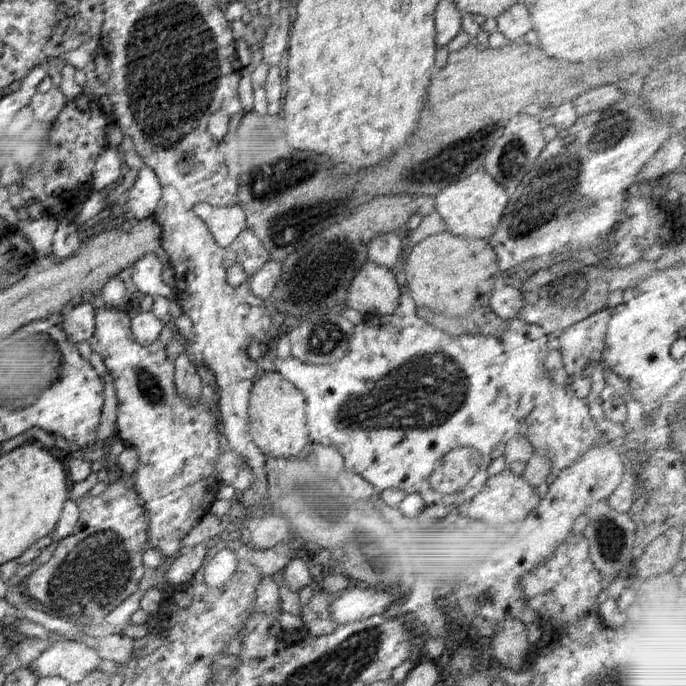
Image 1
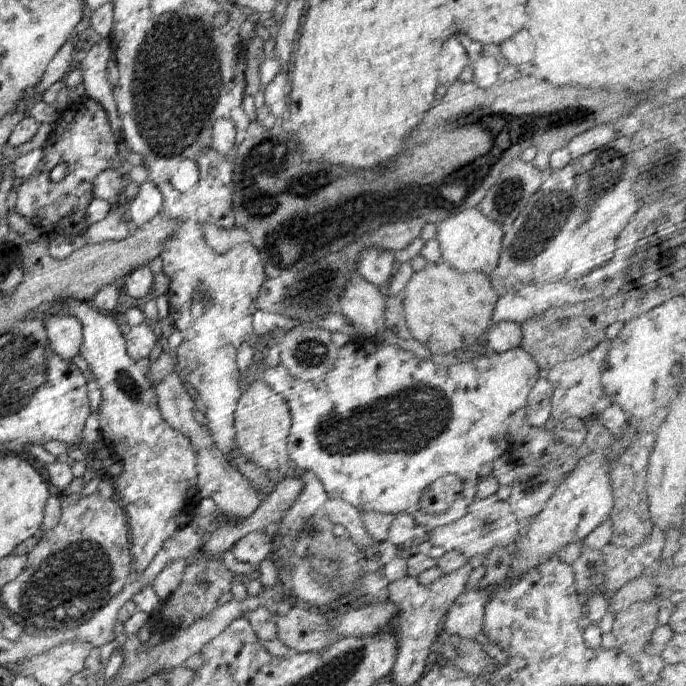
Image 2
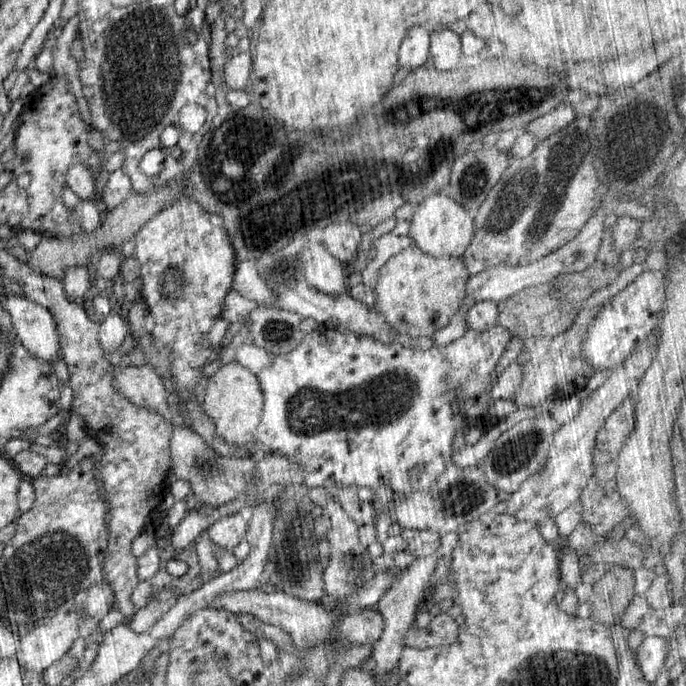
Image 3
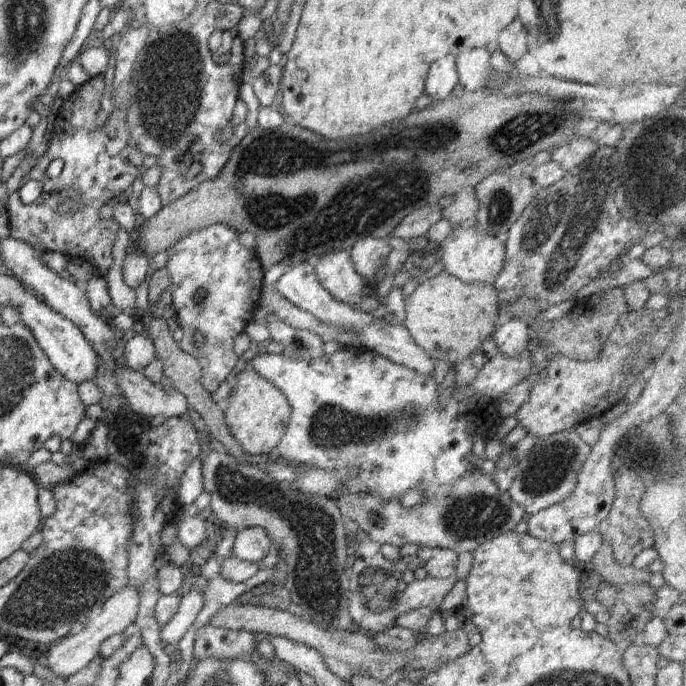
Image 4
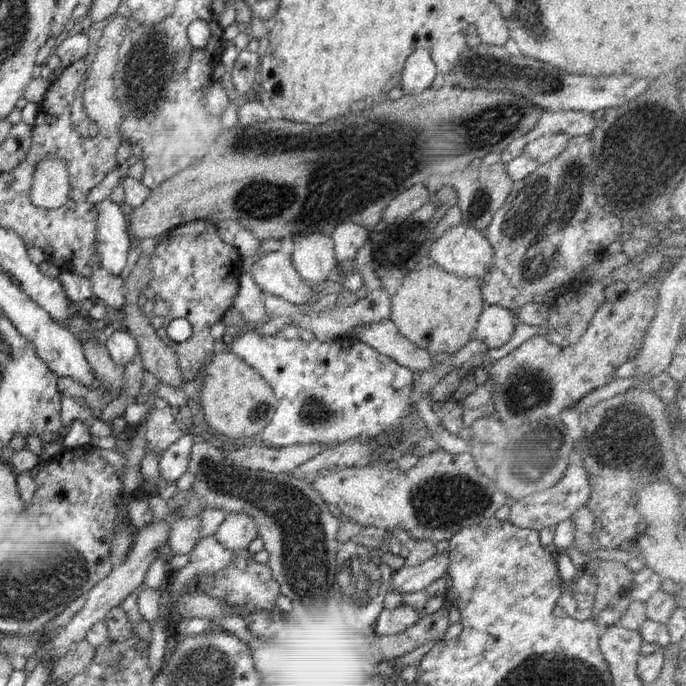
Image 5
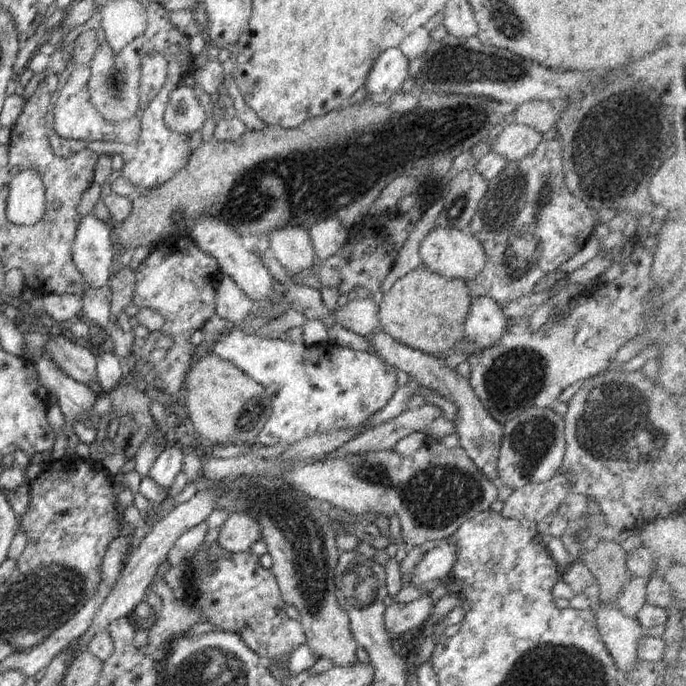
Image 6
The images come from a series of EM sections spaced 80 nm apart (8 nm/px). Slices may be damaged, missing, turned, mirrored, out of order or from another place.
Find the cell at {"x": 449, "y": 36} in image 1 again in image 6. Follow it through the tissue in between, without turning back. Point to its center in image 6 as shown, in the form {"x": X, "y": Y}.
{"x": 390, "y": 73}

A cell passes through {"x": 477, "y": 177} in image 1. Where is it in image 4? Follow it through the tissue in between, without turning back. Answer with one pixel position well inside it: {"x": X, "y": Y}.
{"x": 476, "y": 257}

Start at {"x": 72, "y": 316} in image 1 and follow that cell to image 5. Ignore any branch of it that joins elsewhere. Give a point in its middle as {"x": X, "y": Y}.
{"x": 55, "y": 346}

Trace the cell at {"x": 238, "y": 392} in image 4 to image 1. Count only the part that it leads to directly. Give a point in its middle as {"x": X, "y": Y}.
{"x": 276, "y": 408}

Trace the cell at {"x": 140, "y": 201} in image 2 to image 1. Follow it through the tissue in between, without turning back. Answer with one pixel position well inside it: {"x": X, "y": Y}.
{"x": 143, "y": 199}

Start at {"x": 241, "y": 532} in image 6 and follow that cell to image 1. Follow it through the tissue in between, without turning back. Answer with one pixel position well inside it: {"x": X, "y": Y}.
{"x": 273, "y": 530}

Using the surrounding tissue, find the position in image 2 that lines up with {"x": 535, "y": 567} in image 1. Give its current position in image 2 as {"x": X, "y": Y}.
{"x": 515, "y": 598}

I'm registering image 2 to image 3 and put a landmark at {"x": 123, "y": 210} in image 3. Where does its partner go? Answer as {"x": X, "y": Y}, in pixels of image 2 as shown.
{"x": 153, "y": 224}

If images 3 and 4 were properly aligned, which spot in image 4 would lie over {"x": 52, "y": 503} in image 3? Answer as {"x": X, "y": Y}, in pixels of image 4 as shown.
{"x": 75, "y": 515}

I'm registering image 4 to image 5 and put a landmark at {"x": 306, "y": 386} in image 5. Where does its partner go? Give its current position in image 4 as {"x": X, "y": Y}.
{"x": 324, "y": 397}

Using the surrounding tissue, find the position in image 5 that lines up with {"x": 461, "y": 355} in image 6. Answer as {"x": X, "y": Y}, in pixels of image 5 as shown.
{"x": 473, "y": 360}

